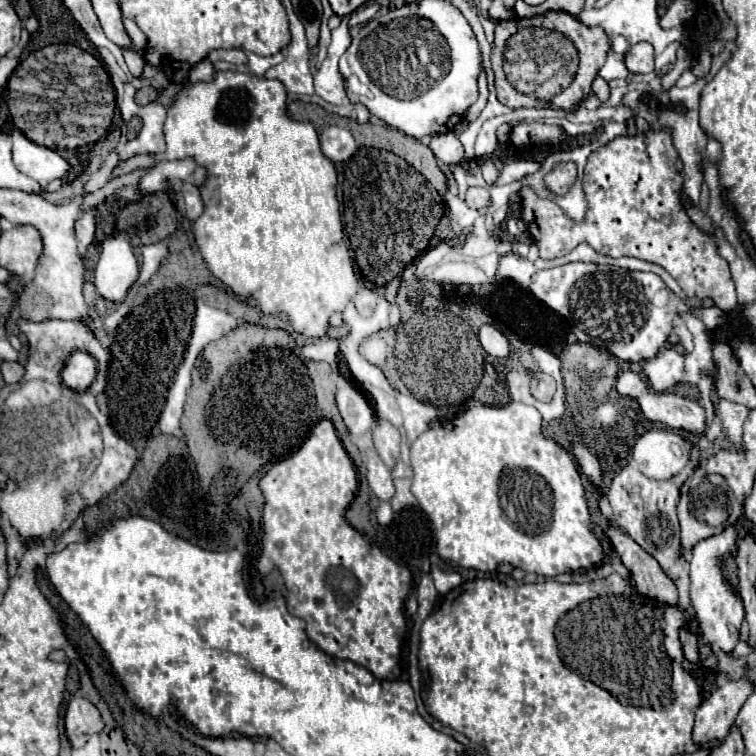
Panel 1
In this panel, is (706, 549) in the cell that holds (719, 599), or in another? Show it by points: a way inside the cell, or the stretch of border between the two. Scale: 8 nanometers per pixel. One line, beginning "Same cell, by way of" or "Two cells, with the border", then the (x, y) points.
Same cell, by way of (704, 575)

